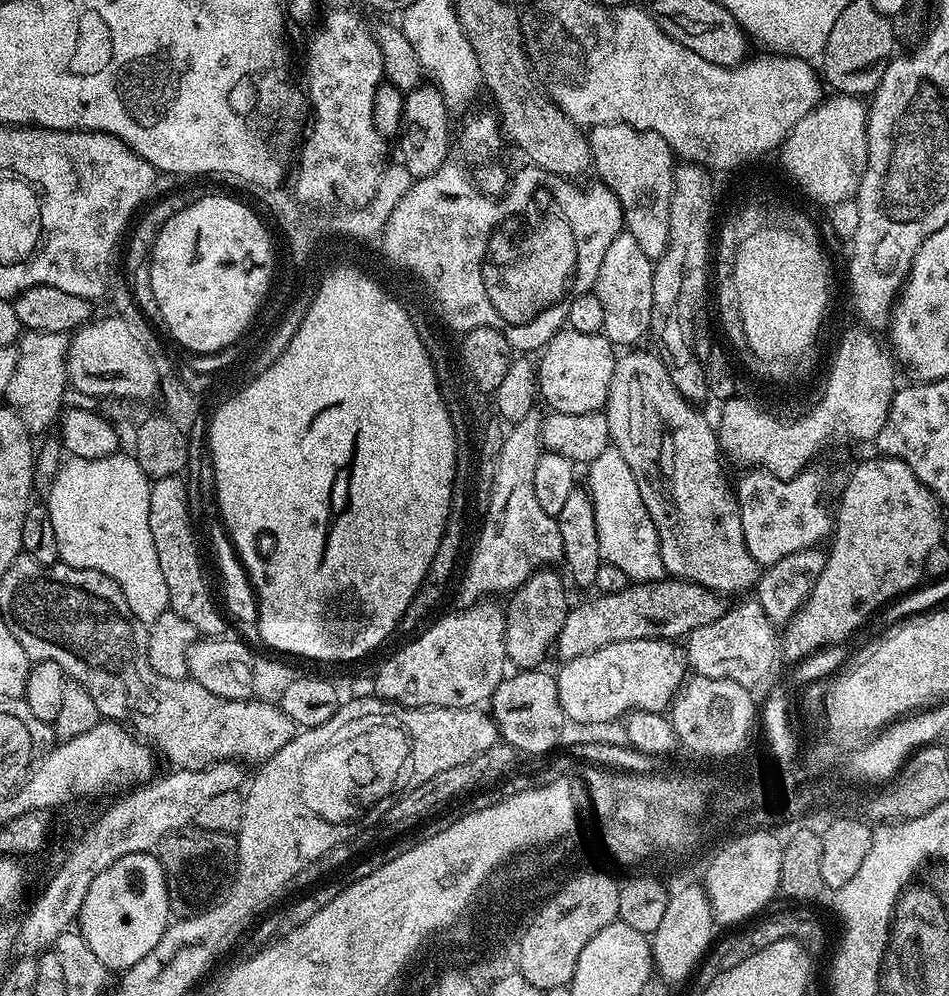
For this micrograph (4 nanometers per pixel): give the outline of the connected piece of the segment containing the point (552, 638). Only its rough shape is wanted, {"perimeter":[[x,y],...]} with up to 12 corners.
{"perimeter":[[537,570],[506,604],[507,663],[541,667],[568,617],[556,570]]}

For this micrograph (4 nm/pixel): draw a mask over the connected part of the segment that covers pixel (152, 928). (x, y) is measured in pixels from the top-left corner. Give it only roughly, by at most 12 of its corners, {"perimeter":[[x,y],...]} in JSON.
{"perimeter":[[152,852],[90,882],[78,931],[108,970],[127,970],[169,923]]}

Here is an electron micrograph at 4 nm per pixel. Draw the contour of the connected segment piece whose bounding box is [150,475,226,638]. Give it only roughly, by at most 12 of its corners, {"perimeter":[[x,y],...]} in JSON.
{"perimeter":[[152,480],[150,538],[169,609],[201,637],[226,616],[204,577],[189,485]]}

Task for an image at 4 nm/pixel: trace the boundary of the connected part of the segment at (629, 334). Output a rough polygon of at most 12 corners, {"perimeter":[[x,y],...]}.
{"perimeter":[[627,230],[602,257],[594,291],[613,346],[649,335],[652,259]]}

